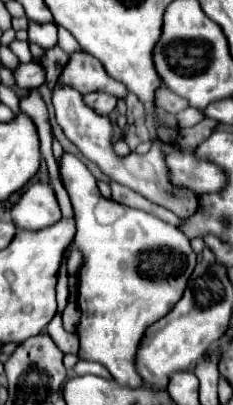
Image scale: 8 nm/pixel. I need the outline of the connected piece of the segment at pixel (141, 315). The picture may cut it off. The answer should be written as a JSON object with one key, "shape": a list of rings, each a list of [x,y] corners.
{"shape":[[[63,155],[61,165],[63,185],[71,197],[77,233],[73,245],[81,249],[85,265],[79,271],[79,357],[97,361],[125,387],[141,387],[143,379],[137,373],[135,357],[145,331],[165,317],[181,299],[187,279],[195,269],[197,255],[189,239],[177,227],[139,211],[127,209],[123,217],[109,225],[95,221],[93,209],[101,199],[97,181],[91,171],[73,155]]]}

